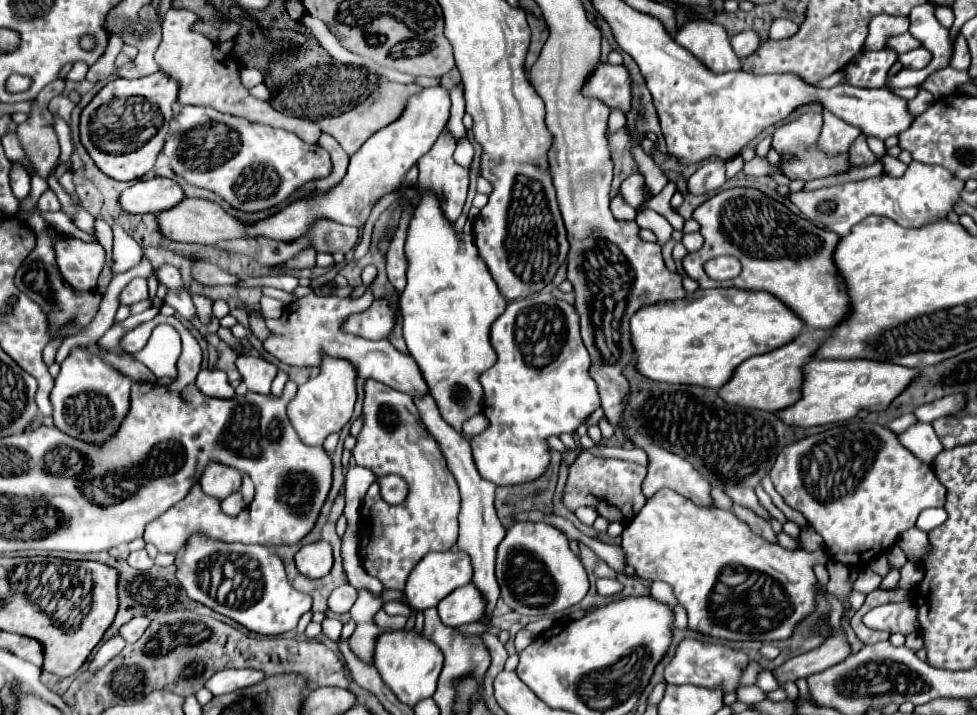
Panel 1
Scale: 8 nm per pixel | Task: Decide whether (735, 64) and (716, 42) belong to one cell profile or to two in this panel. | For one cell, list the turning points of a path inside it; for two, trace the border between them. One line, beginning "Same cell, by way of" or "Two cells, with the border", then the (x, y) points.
Same cell, by way of (726, 53)

